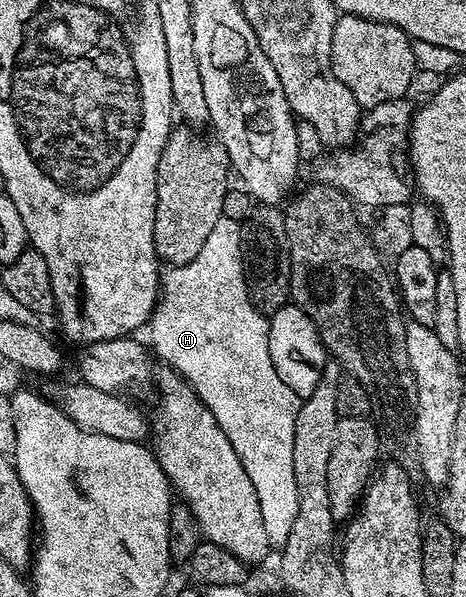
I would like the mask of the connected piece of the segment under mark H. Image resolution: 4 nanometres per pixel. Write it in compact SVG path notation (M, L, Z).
M221 216L211 230L207 243L186 265L175 265L164 274L157 308L147 322L152 352L163 357L189 385L217 420L217 426L231 441L243 471L251 479L259 507L265 515L265 530L273 539L284 539L291 531L295 511L299 511L299 495L295 487L295 419L301 401L279 379L269 354L269 317L260 313L249 297L245 282L245 264L241 261L242 222Z

